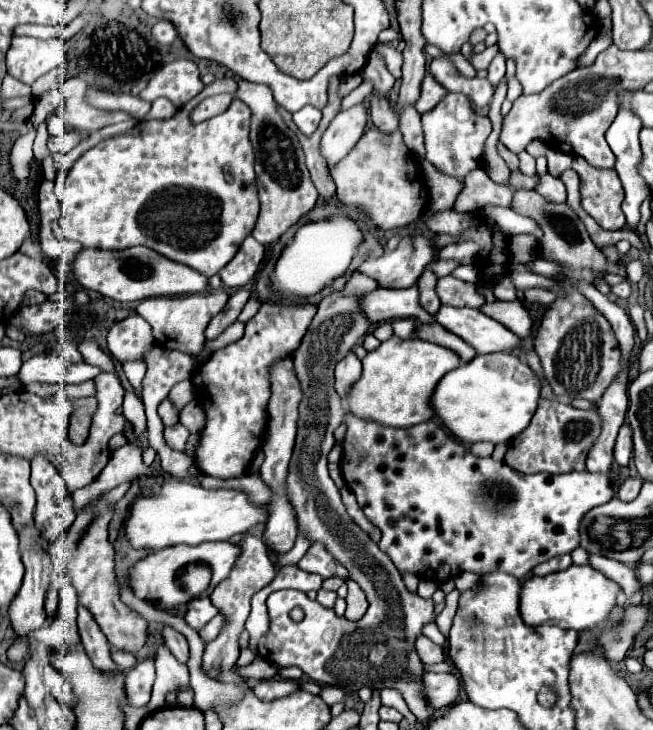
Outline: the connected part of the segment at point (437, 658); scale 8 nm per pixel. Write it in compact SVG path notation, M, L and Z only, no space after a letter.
M421 635L415 645L417 645L417 653L419 653L419 657L421 657L421 661L425 665L435 665L435 663L447 661L443 649L439 645L435 645L431 639L427 639L427 637Z

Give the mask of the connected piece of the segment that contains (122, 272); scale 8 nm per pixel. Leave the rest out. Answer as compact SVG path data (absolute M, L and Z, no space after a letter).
M131 247L123 251L107 251L107 249L81 249L71 263L75 279L89 291L97 291L105 297L111 297L121 303L141 301L147 297L159 295L187 295L199 293L207 289L207 277L197 273L195 269L175 263L149 247Z

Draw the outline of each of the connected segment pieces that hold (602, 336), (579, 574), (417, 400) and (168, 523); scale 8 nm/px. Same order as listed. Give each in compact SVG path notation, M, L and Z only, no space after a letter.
M569 283L561 285L565 287L567 297L557 297L557 301L547 309L537 329L535 351L553 391L563 391L563 397L583 397L597 403L621 369L621 351L607 319Z
M571 565L565 571L549 573L545 577L529 577L521 587L519 611L521 619L529 627L555 625L561 629L595 629L615 607L619 585L595 571L591 565Z
M393 335L375 351L365 355L361 379L351 385L345 397L347 409L359 419L375 421L383 427L413 427L417 423L429 421L433 417L429 397L439 379L457 365L459 357L445 347L421 341L417 337L403 341Z
M165 477L153 495L139 497L125 519L125 537L135 549L163 549L171 545L199 545L205 541L227 541L237 533L245 533L259 521L267 519L261 505L249 503L241 491L209 491L197 483Z

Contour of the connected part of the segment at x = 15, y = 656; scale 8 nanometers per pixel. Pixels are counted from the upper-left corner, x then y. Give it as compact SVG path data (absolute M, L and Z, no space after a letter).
M33 525L25 527L19 535L19 541L21 541L21 555L23 555L23 565L25 565L25 579L23 579L23 585L15 597L15 601L11 601L9 605L9 619L11 619L11 625L13 625L13 631L17 635L15 643L7 649L7 659L11 663L19 663L19 661L25 661L31 653L31 645L25 637L29 637L33 631L37 631L39 627L45 625L47 621L47 615L45 615L45 609L43 609L43 601L45 601L45 593L49 589L49 581L51 581L51 571L53 571L53 565L51 565L51 559L49 559L49 551L47 551L47 545L37 545L37 531Z

